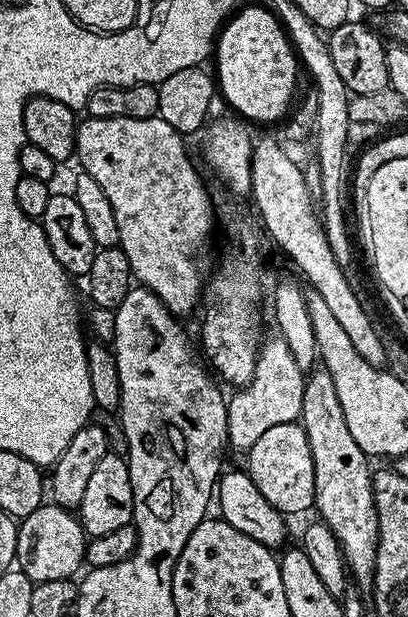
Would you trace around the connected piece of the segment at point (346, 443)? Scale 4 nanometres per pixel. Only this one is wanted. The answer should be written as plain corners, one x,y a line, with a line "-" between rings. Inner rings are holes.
317,366
305,377
303,390
303,406
299,419
302,430
307,434
307,442
311,446
311,462
315,462
315,512
329,527
331,534
341,547
348,575
365,590
372,589
373,571
375,570
375,554
377,553
377,511
373,497
373,472
369,464
370,457
359,450
359,442
351,438
351,430
347,426
347,418
343,418
343,405
339,403
339,394
335,391
335,382
325,367

